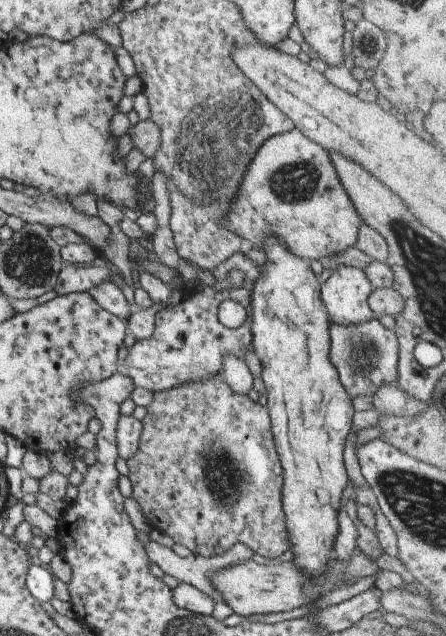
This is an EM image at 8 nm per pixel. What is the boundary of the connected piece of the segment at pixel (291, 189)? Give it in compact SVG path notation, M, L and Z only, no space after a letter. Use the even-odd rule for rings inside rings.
M296 128L263 141L248 162L247 171L243 173L239 183L239 190L222 217L221 226L241 239L248 239L255 251L263 245L267 236L275 236L292 255L305 261L315 259L321 262L352 248L362 223L350 198L340 185L327 151Z

